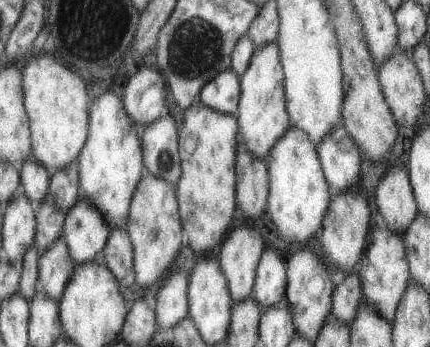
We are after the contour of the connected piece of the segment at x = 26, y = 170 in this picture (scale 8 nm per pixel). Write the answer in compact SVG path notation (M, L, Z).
M31 154L22 162L18 171L21 190L35 206L39 205L49 194L50 174L48 170Z

